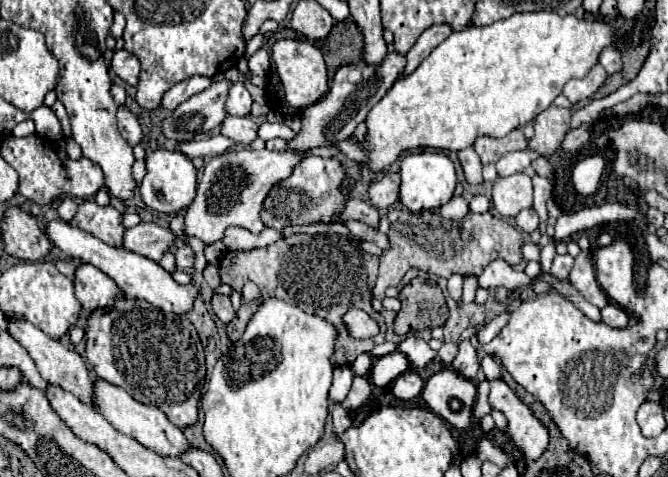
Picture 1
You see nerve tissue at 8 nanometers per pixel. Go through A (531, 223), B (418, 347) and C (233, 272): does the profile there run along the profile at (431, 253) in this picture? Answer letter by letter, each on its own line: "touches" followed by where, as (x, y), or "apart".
A: touches (518, 228)
B: apart
C: touches (377, 276)

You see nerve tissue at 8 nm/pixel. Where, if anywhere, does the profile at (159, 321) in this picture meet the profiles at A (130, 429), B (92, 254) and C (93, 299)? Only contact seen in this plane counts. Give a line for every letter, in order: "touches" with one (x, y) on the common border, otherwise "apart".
A: touches (141, 402)
B: touches (153, 305)
C: touches (106, 309)

